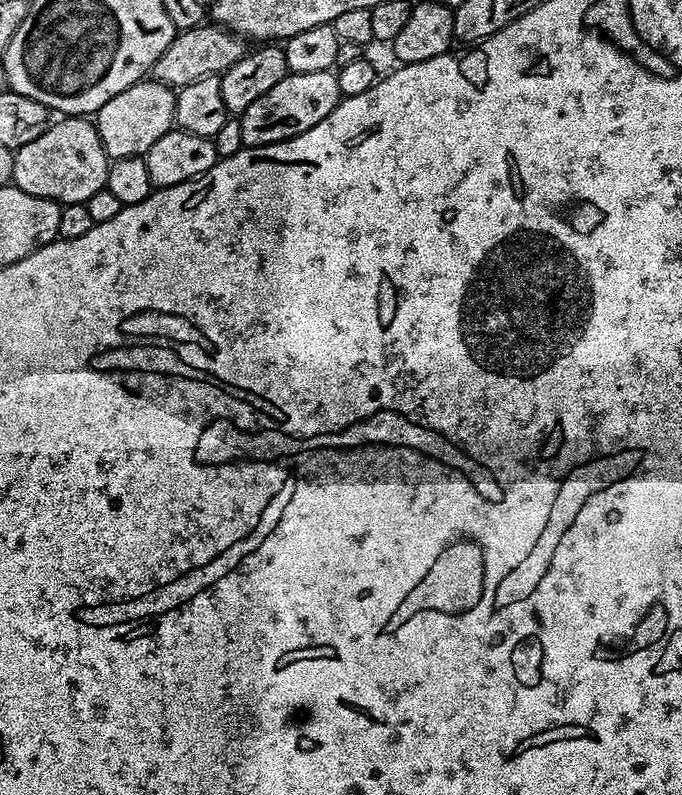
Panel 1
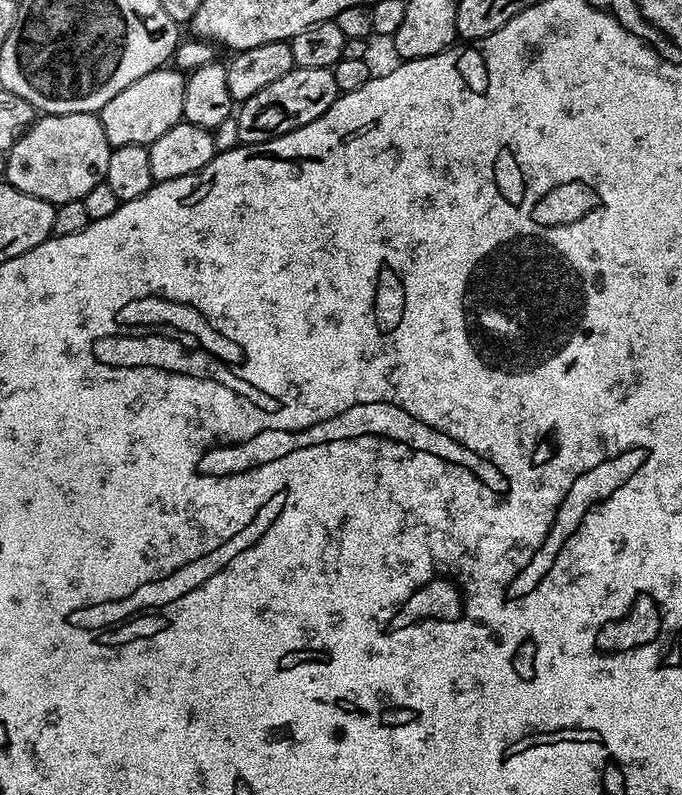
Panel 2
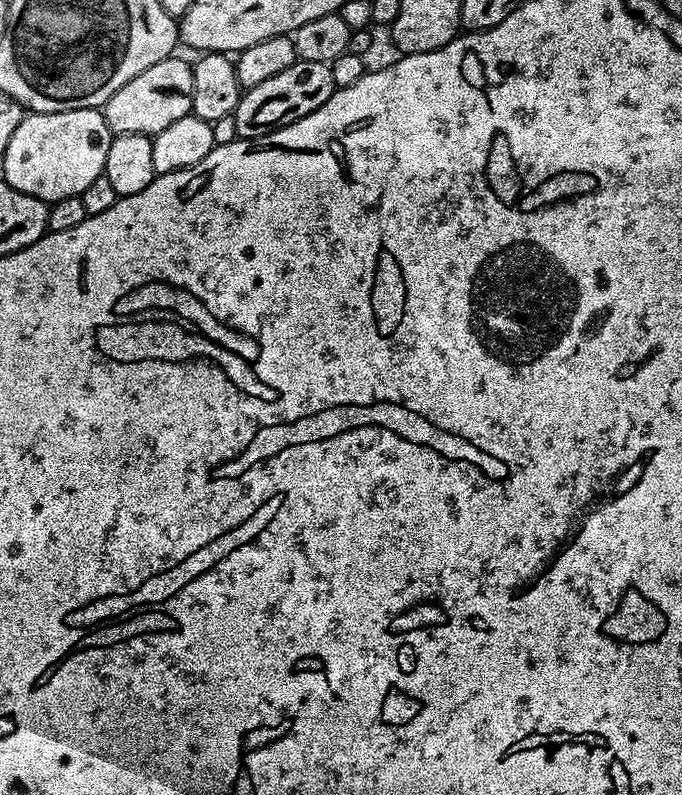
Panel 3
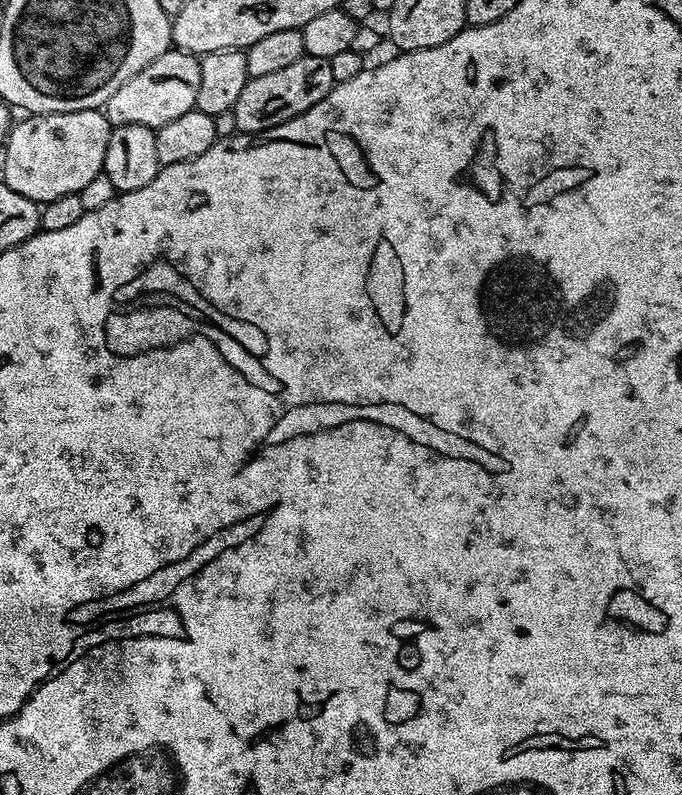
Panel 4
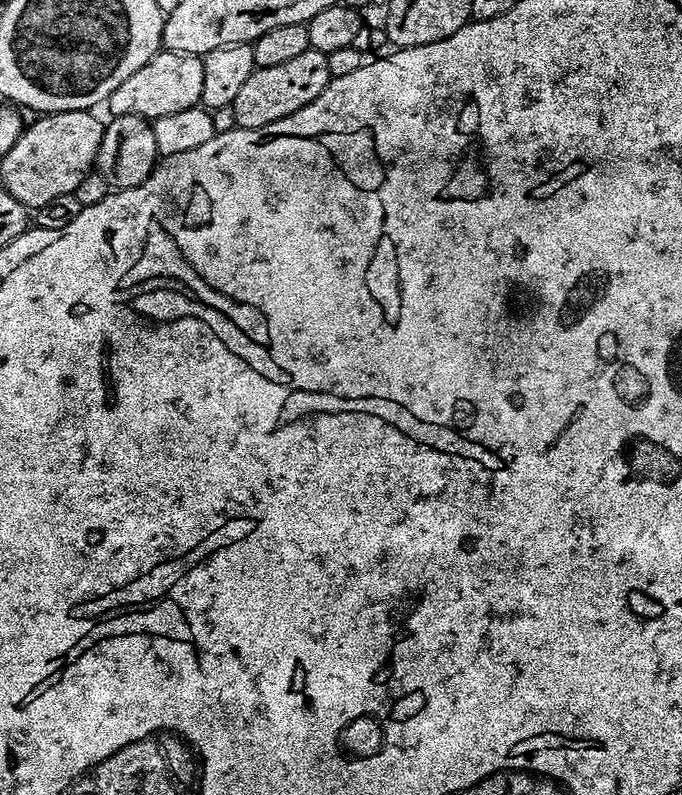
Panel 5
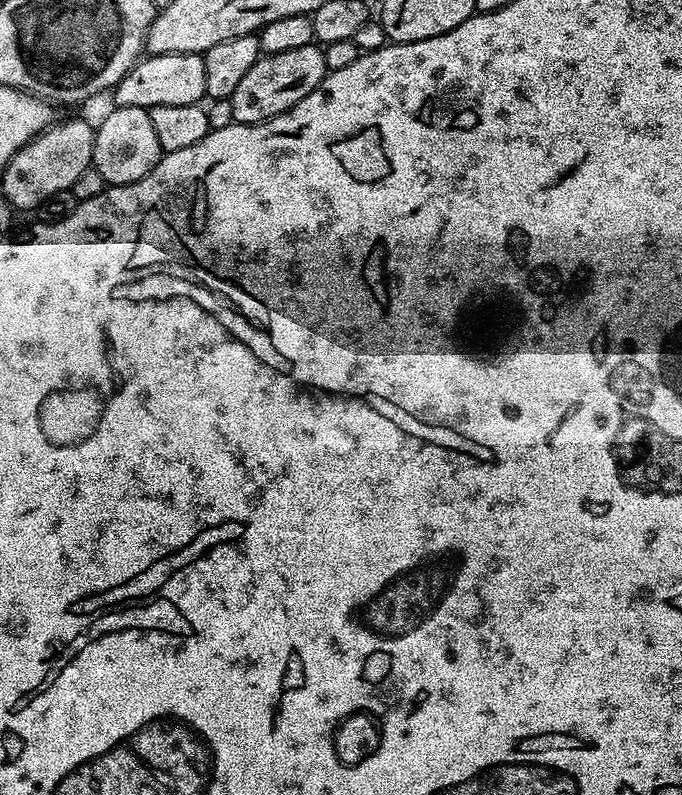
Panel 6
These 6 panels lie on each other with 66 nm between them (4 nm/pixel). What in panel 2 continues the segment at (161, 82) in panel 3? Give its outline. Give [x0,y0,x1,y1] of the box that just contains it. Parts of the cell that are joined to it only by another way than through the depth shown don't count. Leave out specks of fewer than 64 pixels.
[99,66,186,148]

